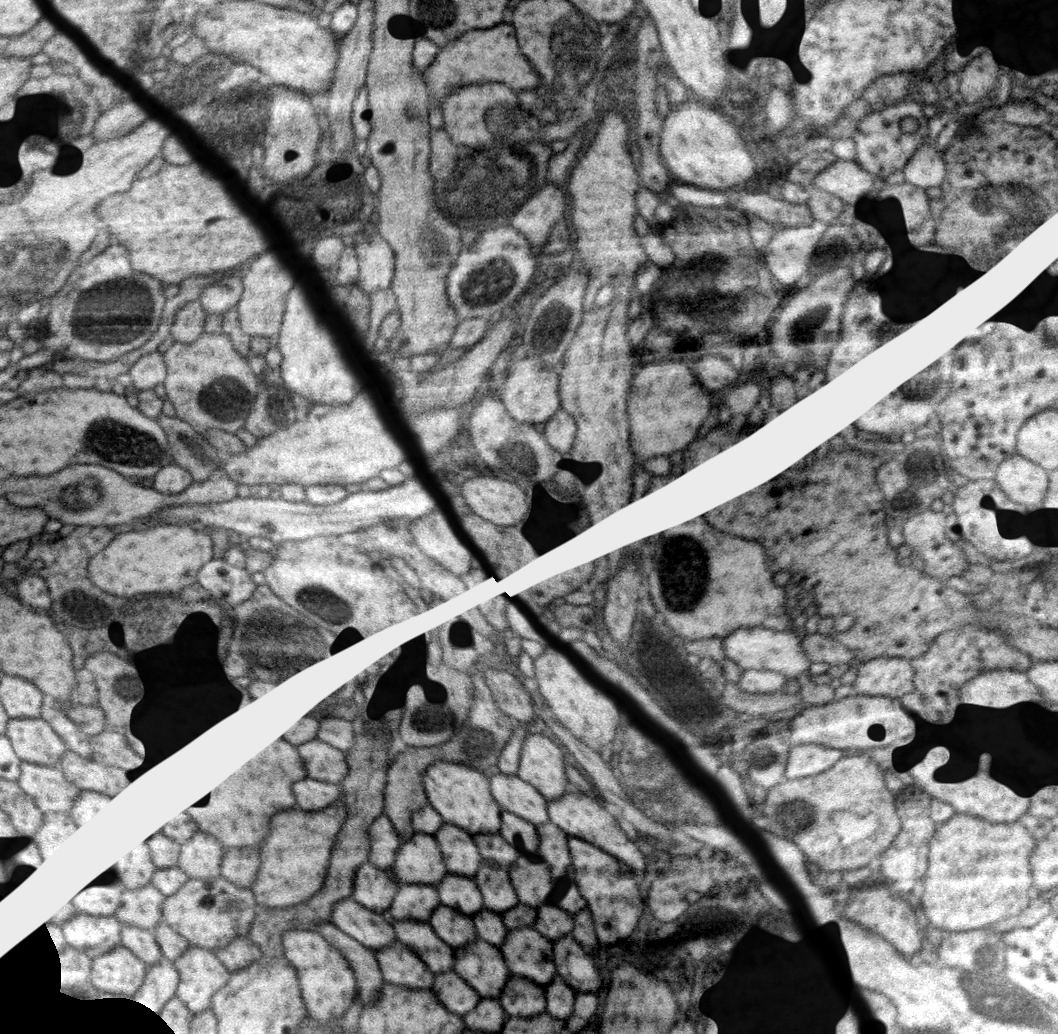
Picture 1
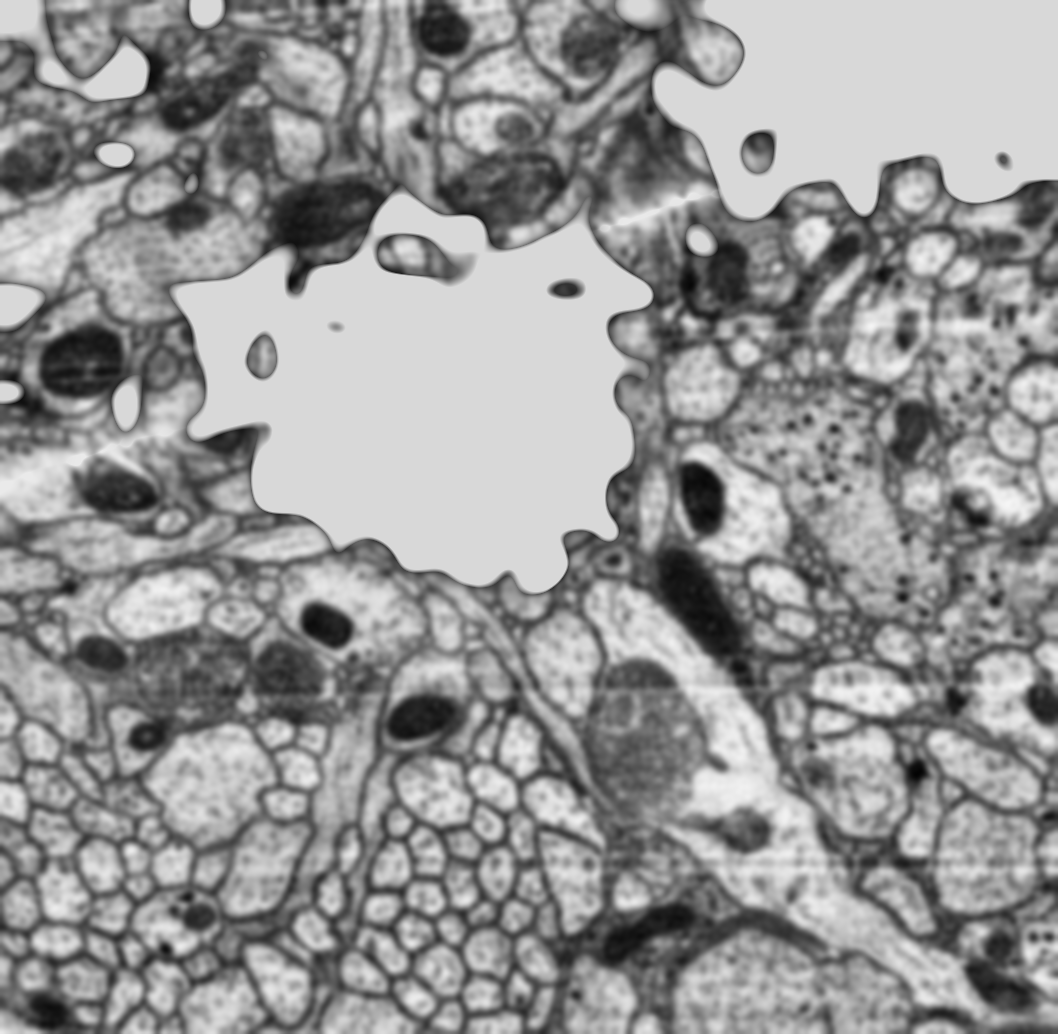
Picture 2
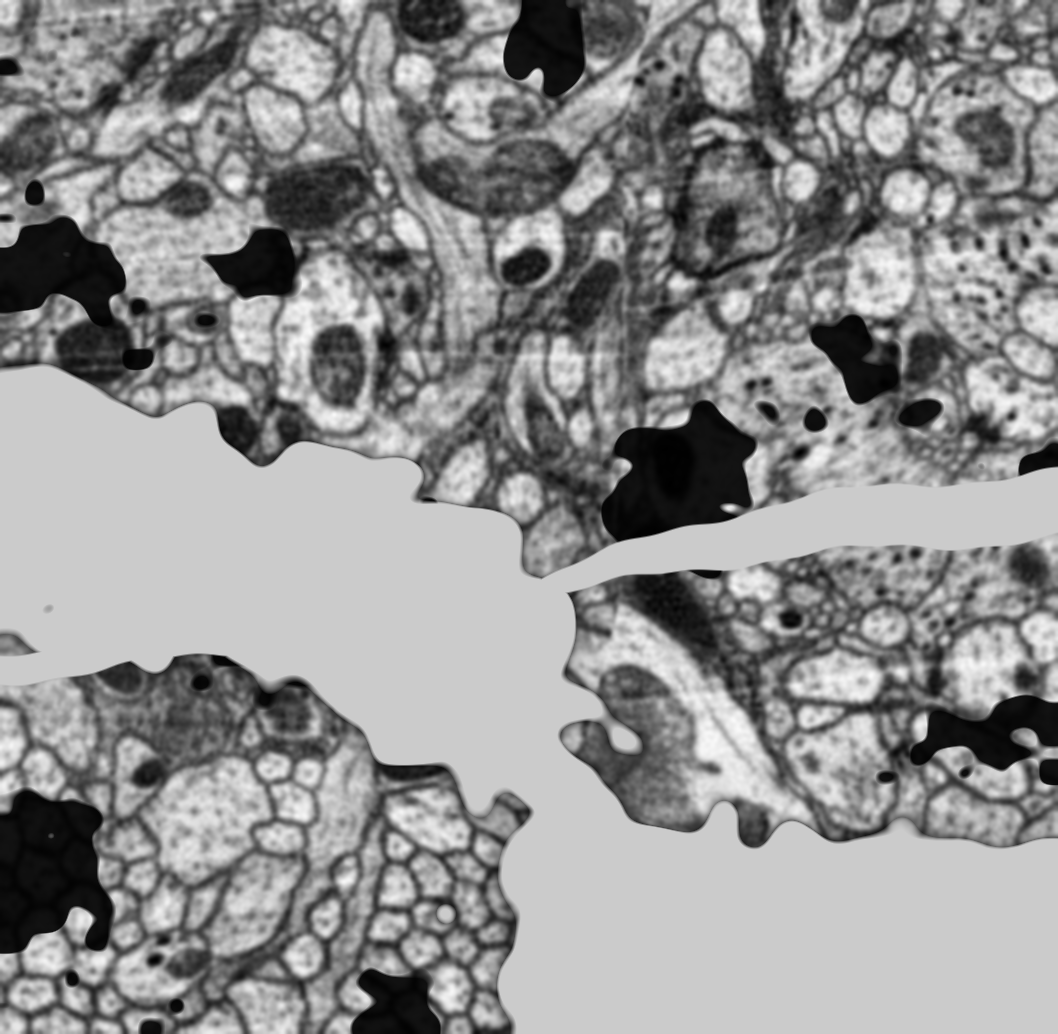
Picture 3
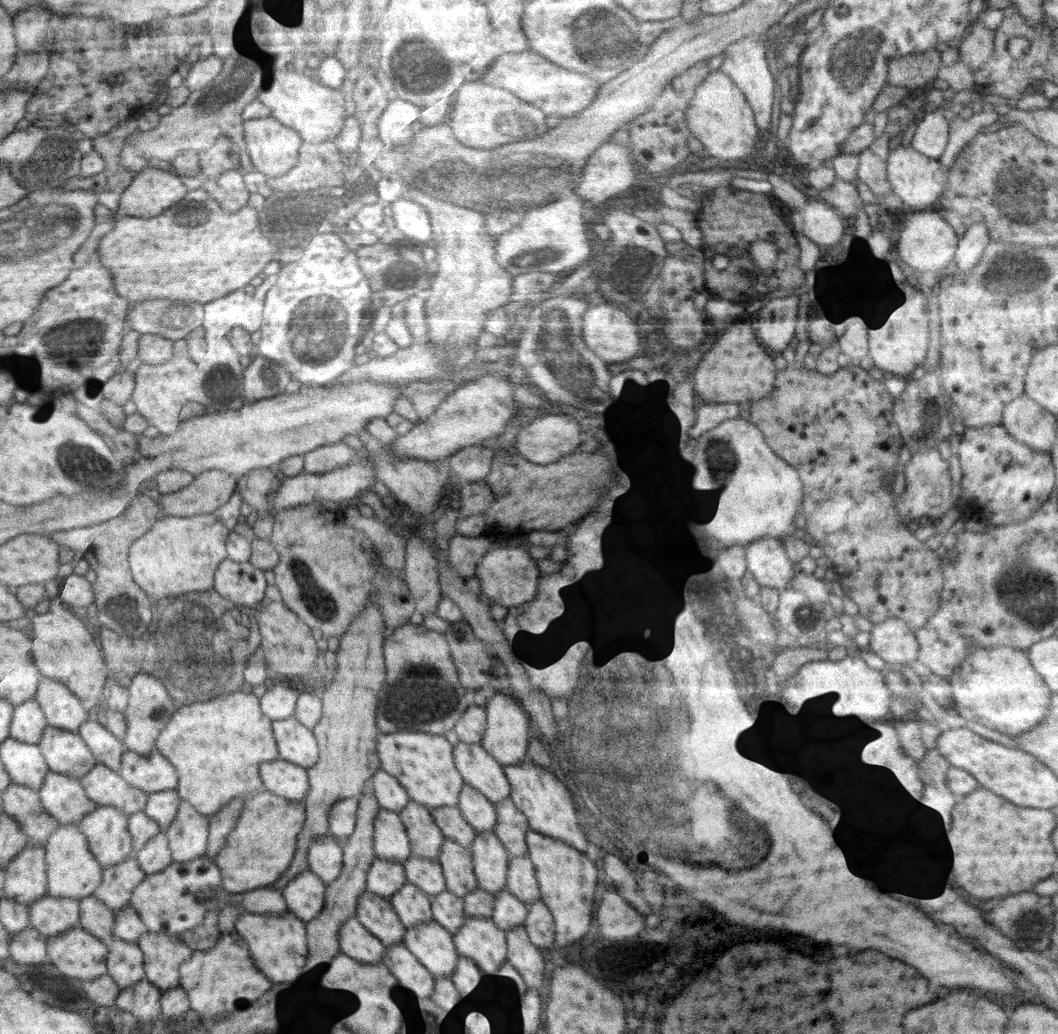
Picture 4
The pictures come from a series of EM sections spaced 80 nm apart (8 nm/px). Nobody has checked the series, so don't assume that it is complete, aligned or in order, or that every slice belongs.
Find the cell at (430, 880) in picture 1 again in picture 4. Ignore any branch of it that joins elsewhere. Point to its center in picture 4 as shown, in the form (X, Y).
(392, 837)

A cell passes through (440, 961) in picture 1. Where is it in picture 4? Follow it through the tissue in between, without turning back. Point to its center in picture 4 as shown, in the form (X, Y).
(376, 913)

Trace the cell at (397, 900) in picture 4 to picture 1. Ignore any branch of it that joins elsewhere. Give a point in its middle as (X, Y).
(456, 928)

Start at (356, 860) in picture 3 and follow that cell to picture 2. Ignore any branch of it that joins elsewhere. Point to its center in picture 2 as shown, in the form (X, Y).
(351, 844)

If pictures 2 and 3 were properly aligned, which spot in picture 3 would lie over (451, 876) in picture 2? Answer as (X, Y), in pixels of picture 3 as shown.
(458, 899)

